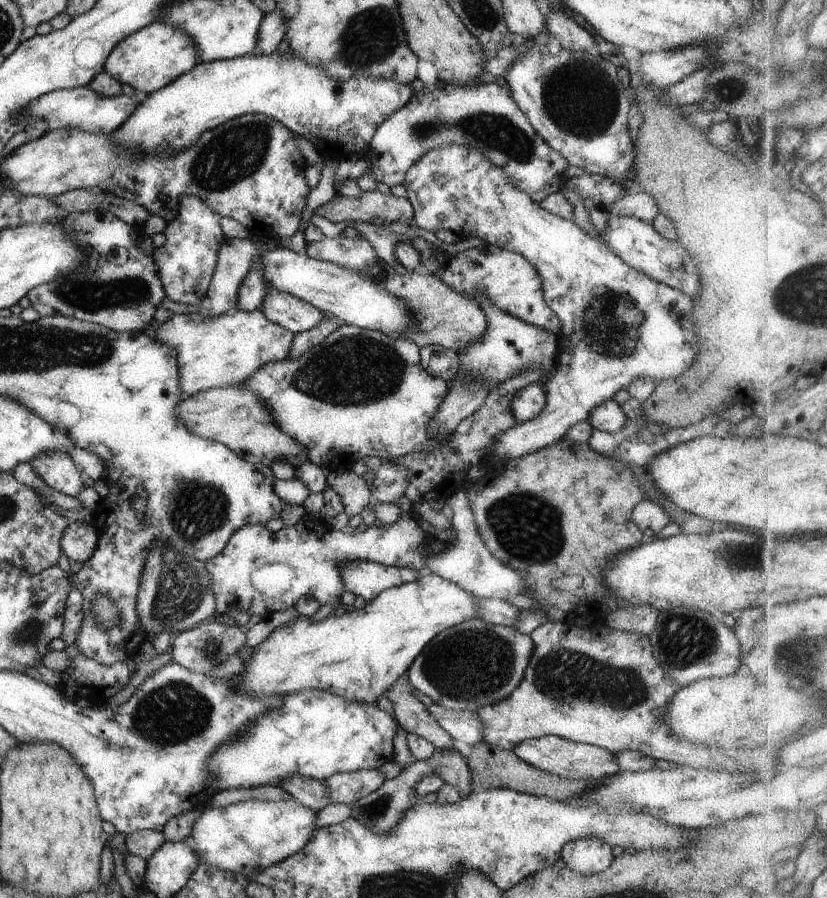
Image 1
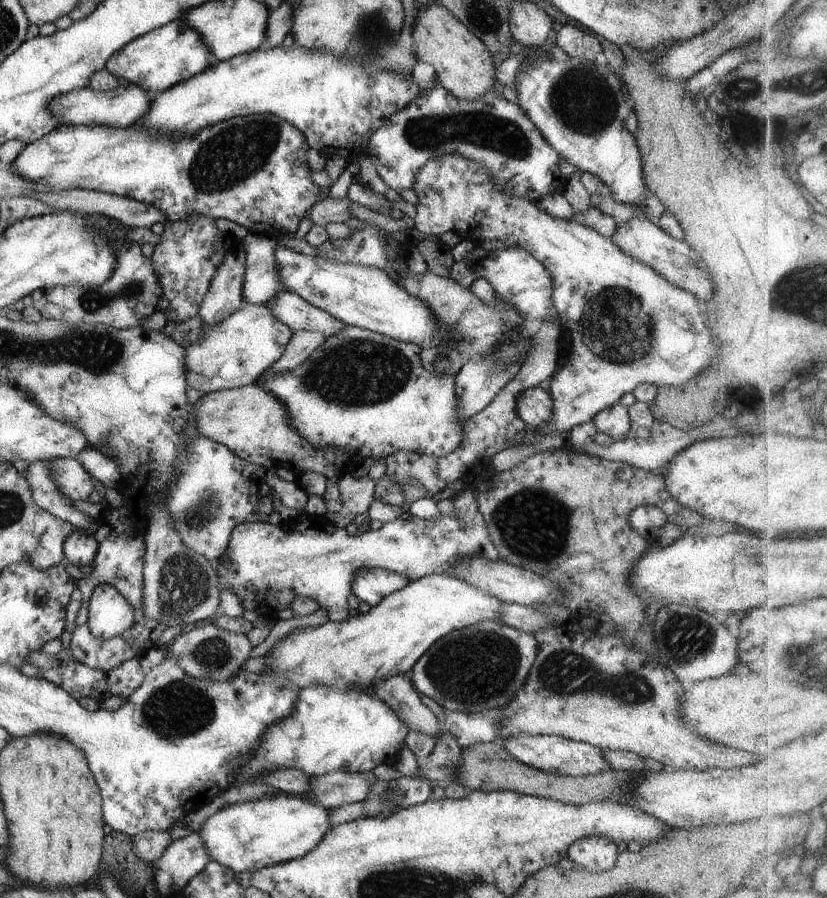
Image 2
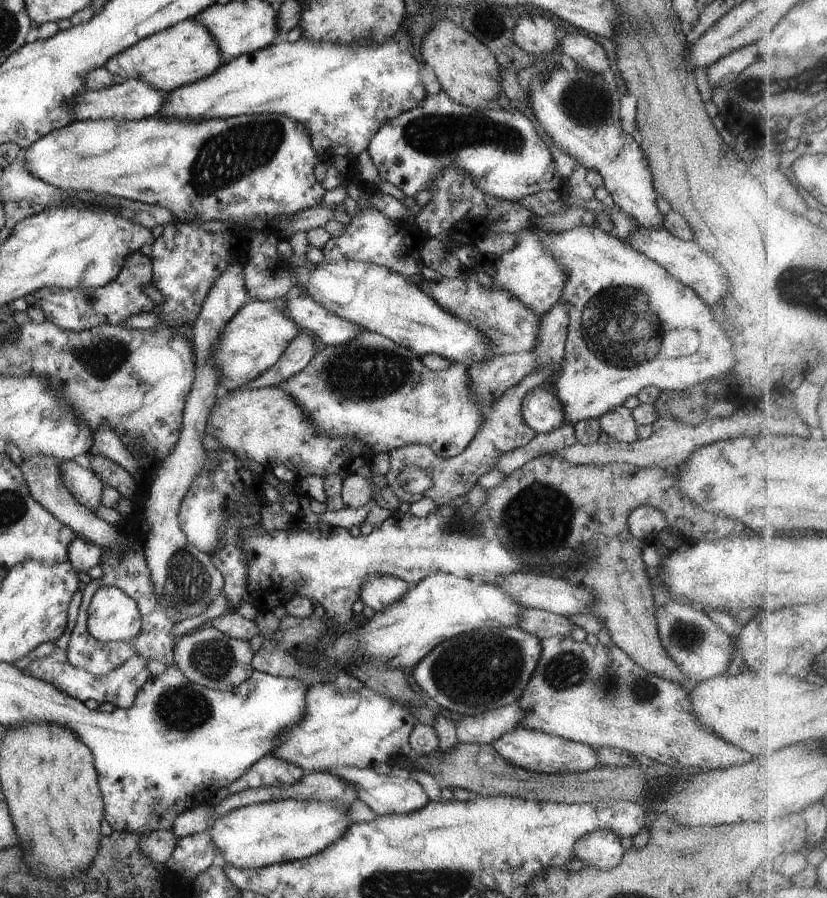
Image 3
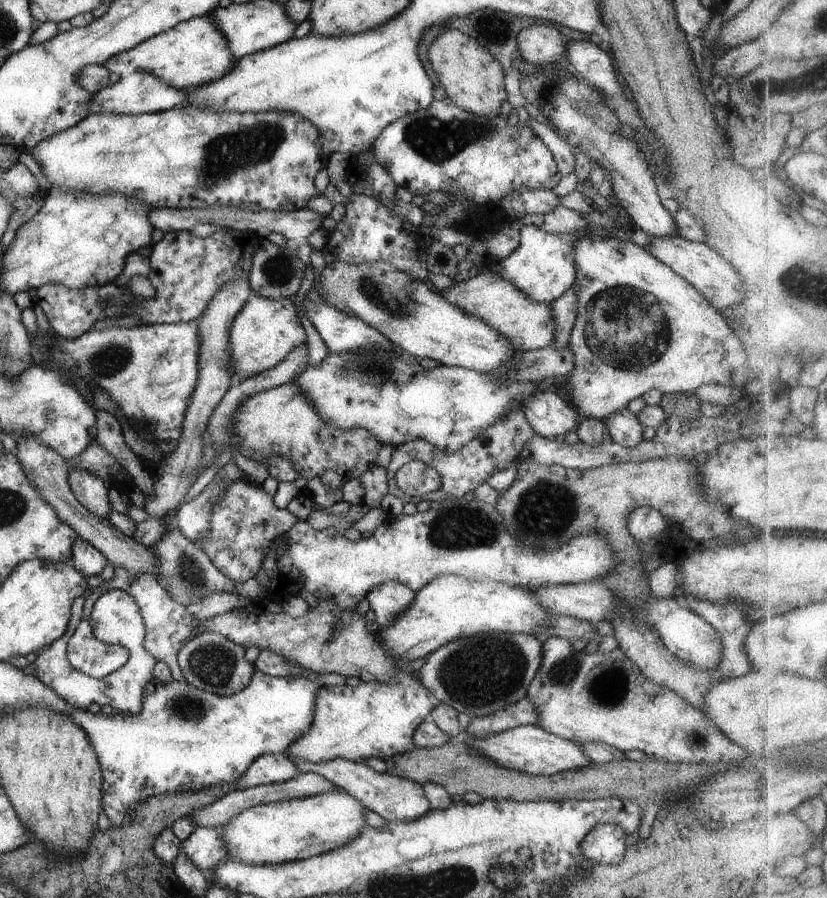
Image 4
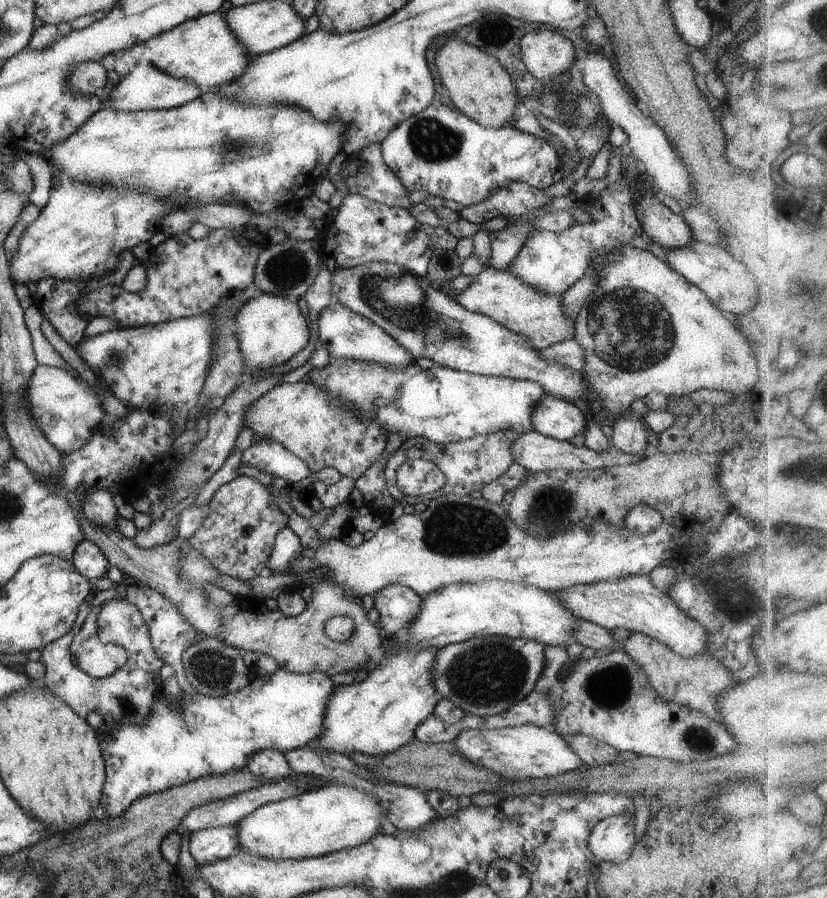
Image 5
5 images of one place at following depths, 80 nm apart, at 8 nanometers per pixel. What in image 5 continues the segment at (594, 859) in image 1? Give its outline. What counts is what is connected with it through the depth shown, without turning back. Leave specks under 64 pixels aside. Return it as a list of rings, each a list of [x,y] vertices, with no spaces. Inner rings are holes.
[[[614,815],[592,827],[588,837],[588,848],[593,852],[595,860],[610,861],[620,864],[628,860],[635,845],[634,817]]]

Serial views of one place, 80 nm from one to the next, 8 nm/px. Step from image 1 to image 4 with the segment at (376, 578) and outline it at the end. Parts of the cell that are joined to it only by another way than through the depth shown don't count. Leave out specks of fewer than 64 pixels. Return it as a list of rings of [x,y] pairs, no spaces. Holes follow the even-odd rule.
[[[386,581],[373,586],[365,596],[369,608],[376,615],[375,626],[380,627],[388,626],[414,597],[415,591],[396,581]]]

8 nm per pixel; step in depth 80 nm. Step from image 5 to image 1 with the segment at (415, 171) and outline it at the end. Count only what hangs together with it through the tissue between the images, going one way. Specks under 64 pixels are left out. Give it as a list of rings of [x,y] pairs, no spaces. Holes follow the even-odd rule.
[[[438,80],[432,85],[424,85],[422,90],[414,92],[406,106],[391,114],[377,129],[369,142],[367,154],[370,156],[369,173],[378,182],[393,187],[402,185],[404,176],[419,158],[432,149],[442,145],[464,145],[467,149],[478,149],[488,157],[493,165],[499,166],[506,176],[510,177],[513,185],[523,190],[534,202],[539,203],[543,198],[554,192],[560,192],[559,177],[566,174],[569,162],[532,128],[524,111],[512,100],[511,92],[498,83],[480,83],[463,87]]]

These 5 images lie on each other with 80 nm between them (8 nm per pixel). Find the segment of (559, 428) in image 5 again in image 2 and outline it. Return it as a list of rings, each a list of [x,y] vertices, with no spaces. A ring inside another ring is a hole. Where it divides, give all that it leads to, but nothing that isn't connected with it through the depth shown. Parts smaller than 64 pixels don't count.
[[[540,385],[523,390],[516,401],[516,414],[530,427],[543,427],[552,409],[552,397]]]

